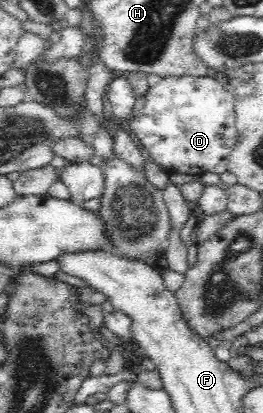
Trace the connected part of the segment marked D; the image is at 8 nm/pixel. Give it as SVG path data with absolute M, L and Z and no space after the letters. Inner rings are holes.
M209 76L166 77L153 85L146 94L144 108L132 115L125 123L127 130L146 157L159 165L168 176L184 174L201 177L205 173L224 174L227 171L228 157L236 146L239 135L236 124L236 100L232 92L224 89L216 78Z

